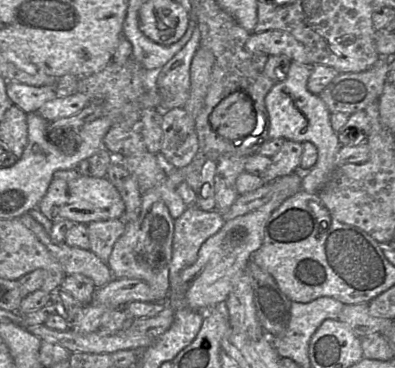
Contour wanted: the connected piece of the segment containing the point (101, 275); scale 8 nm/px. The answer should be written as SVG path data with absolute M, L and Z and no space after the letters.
M29 213L18 219L30 229L39 241L48 249L54 258L61 264L66 275L81 274L90 278L96 288L105 286L113 279L113 275L104 261L92 251L72 247L65 242L55 242Z

